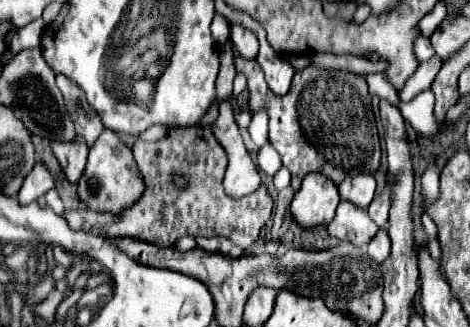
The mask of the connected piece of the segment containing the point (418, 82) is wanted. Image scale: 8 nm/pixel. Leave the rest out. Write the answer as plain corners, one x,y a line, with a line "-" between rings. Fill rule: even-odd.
432,58
428,62
422,62
418,66
418,70
414,72
414,76
410,76
408,82
406,82
406,86
400,90
400,100
408,102
416,94
420,94
422,90
430,88
430,84
432,84
432,80
434,80
434,76
438,74
440,68
442,68
442,60
440,58

